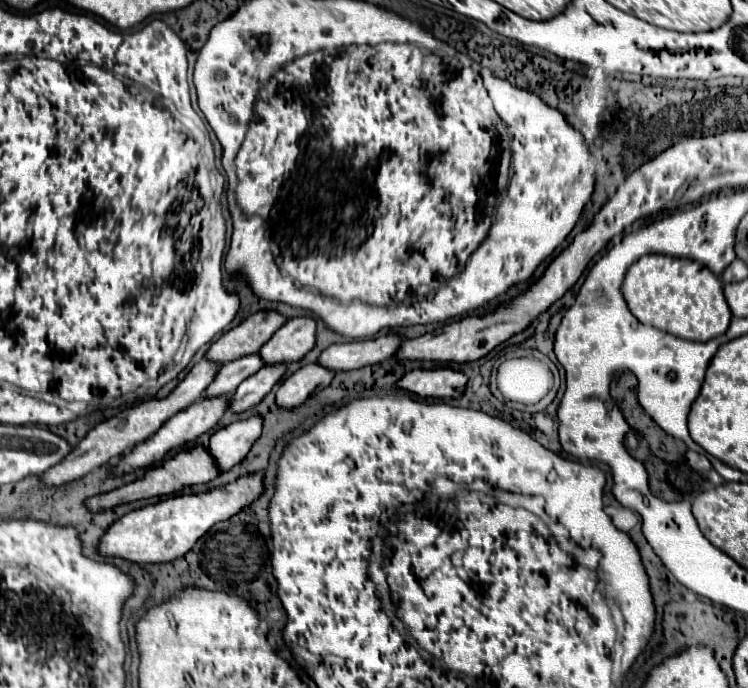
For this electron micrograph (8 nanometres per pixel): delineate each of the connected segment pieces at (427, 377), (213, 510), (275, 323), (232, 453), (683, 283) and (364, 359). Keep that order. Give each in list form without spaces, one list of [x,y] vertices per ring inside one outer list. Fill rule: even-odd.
[[[448,367],[442,369],[414,369],[410,373],[406,373],[396,387],[416,393],[424,399],[432,397],[432,399],[458,399],[464,393],[466,387],[466,375]]]
[[[258,471],[206,493],[176,495],[156,505],[146,505],[116,519],[116,523],[112,523],[100,537],[98,553],[102,557],[120,557],[132,563],[166,563],[178,559],[180,555],[186,555],[194,547],[196,539],[200,539],[214,523],[236,515],[240,509],[252,505],[262,493],[264,473]]]
[[[258,311],[242,321],[238,327],[224,333],[208,351],[206,359],[218,365],[236,361],[244,355],[258,353],[260,347],[274,335],[274,331],[284,323],[284,317],[276,311]]]
[[[260,417],[236,421],[228,427],[218,429],[210,437],[208,453],[214,457],[214,463],[218,463],[220,471],[228,471],[248,455],[252,443],[260,437],[260,433],[262,433]]]
[[[664,255],[640,257],[626,273],[622,295],[640,323],[690,341],[710,341],[722,335],[732,319],[720,279],[708,267],[692,259]]]
[[[384,335],[378,339],[362,339],[352,343],[336,343],[324,349],[316,363],[334,373],[362,369],[366,365],[390,359],[400,345],[402,339],[398,339],[396,335]]]

